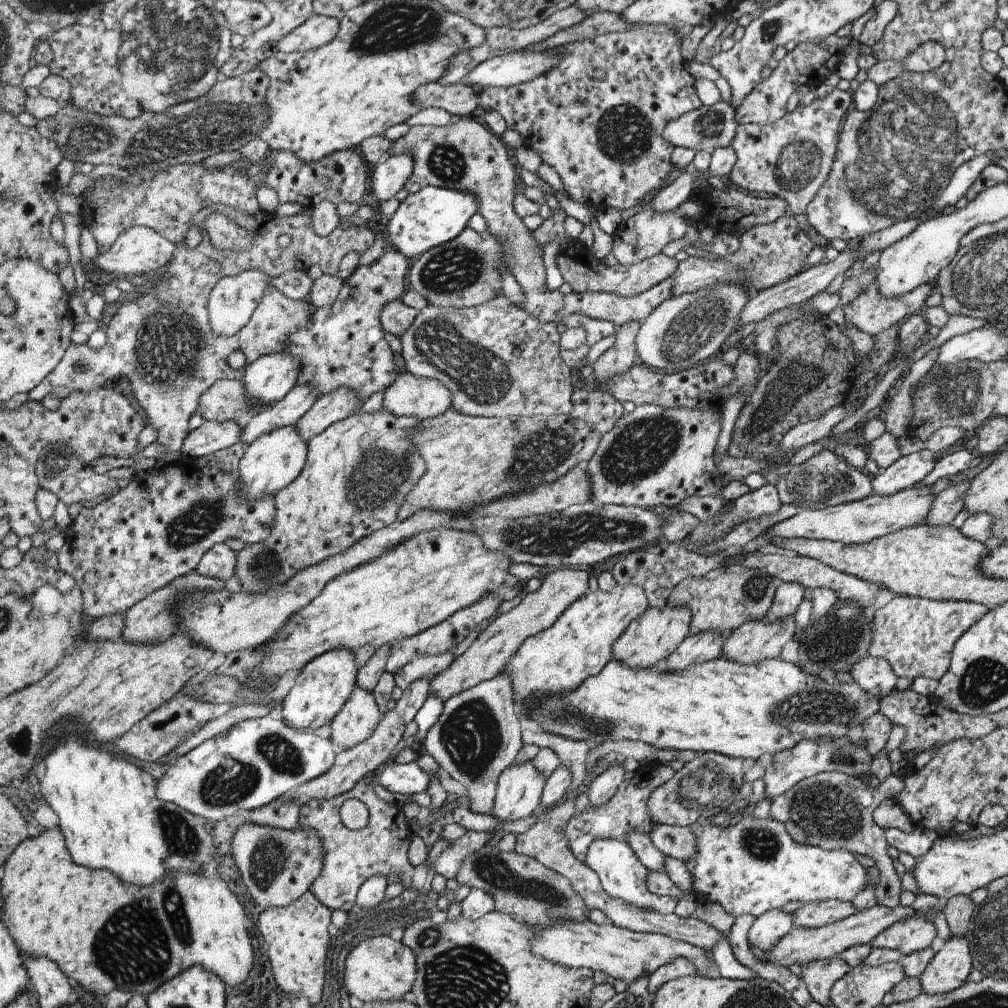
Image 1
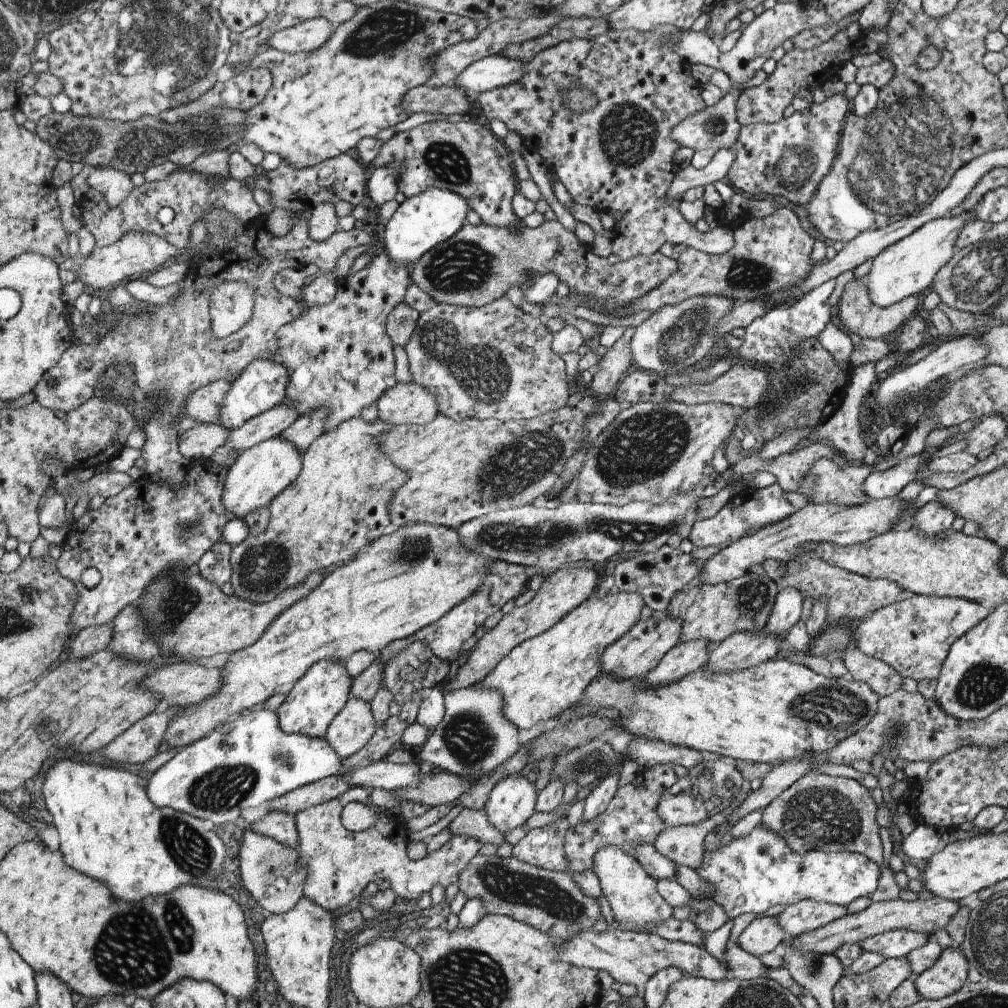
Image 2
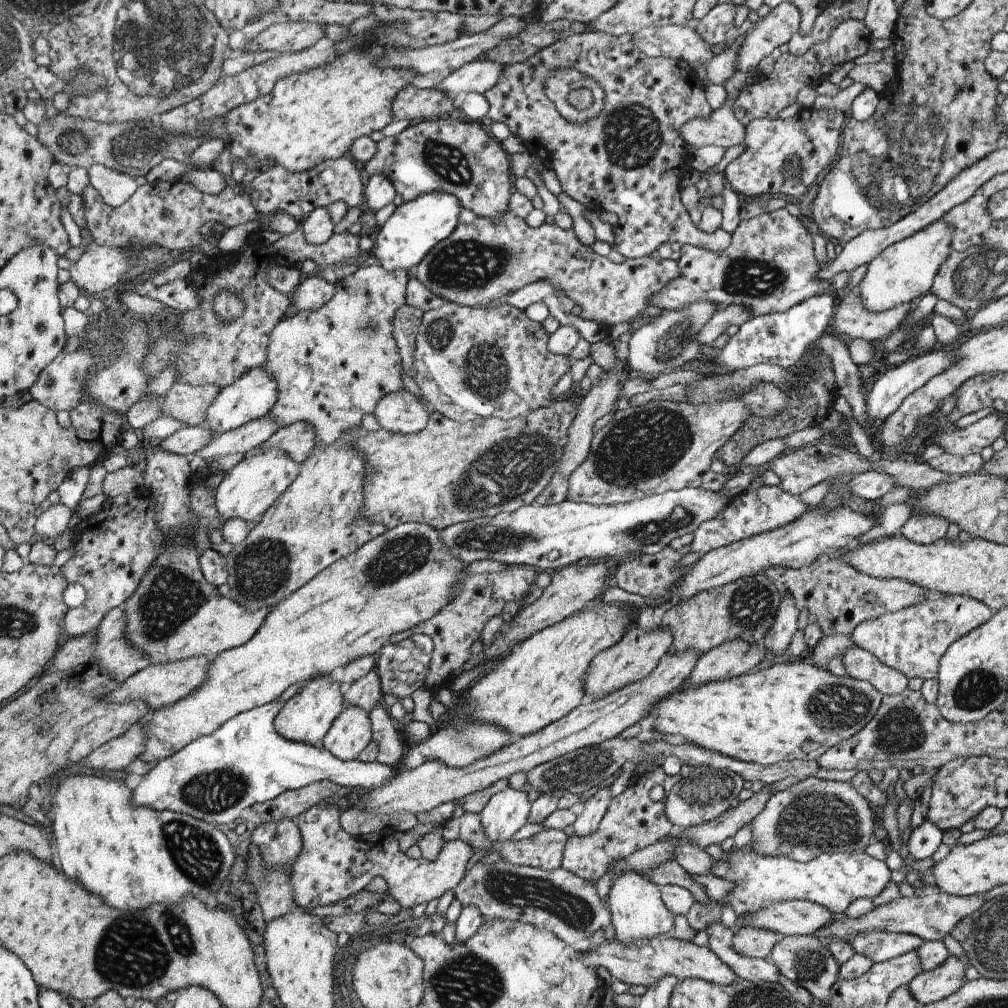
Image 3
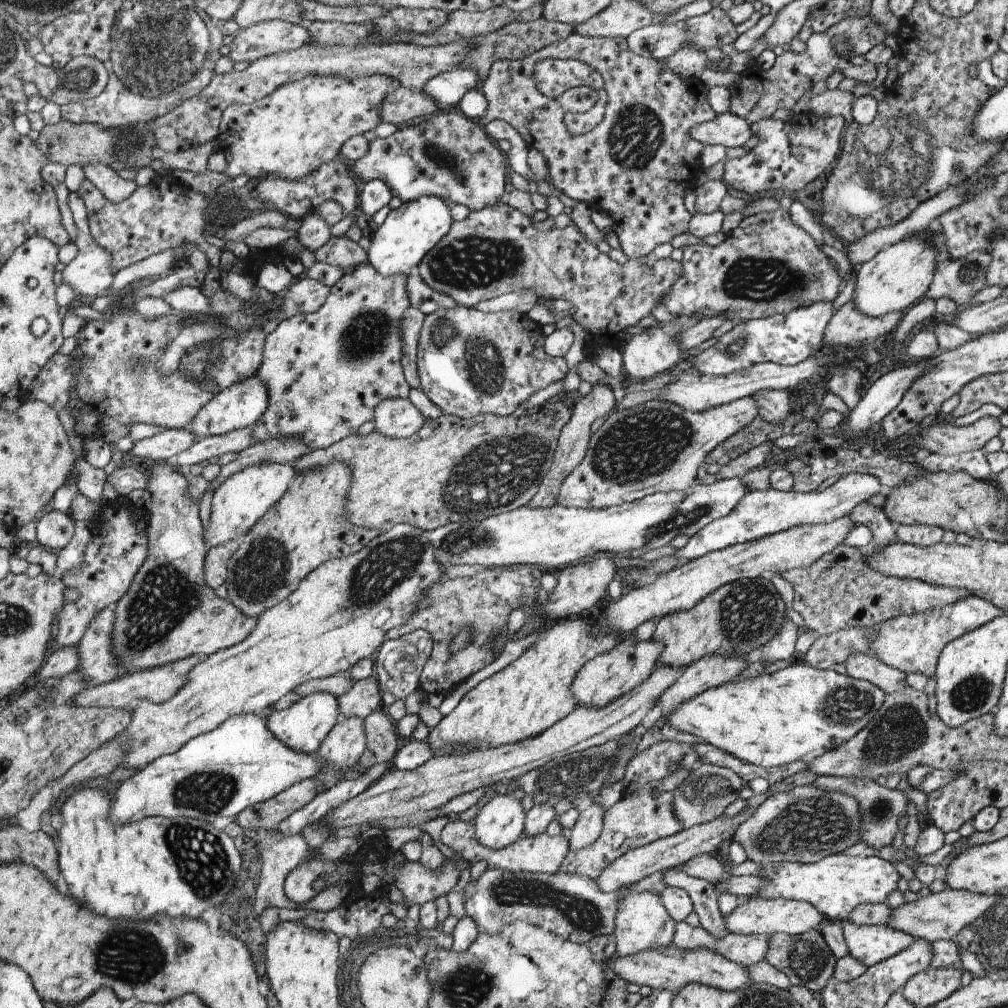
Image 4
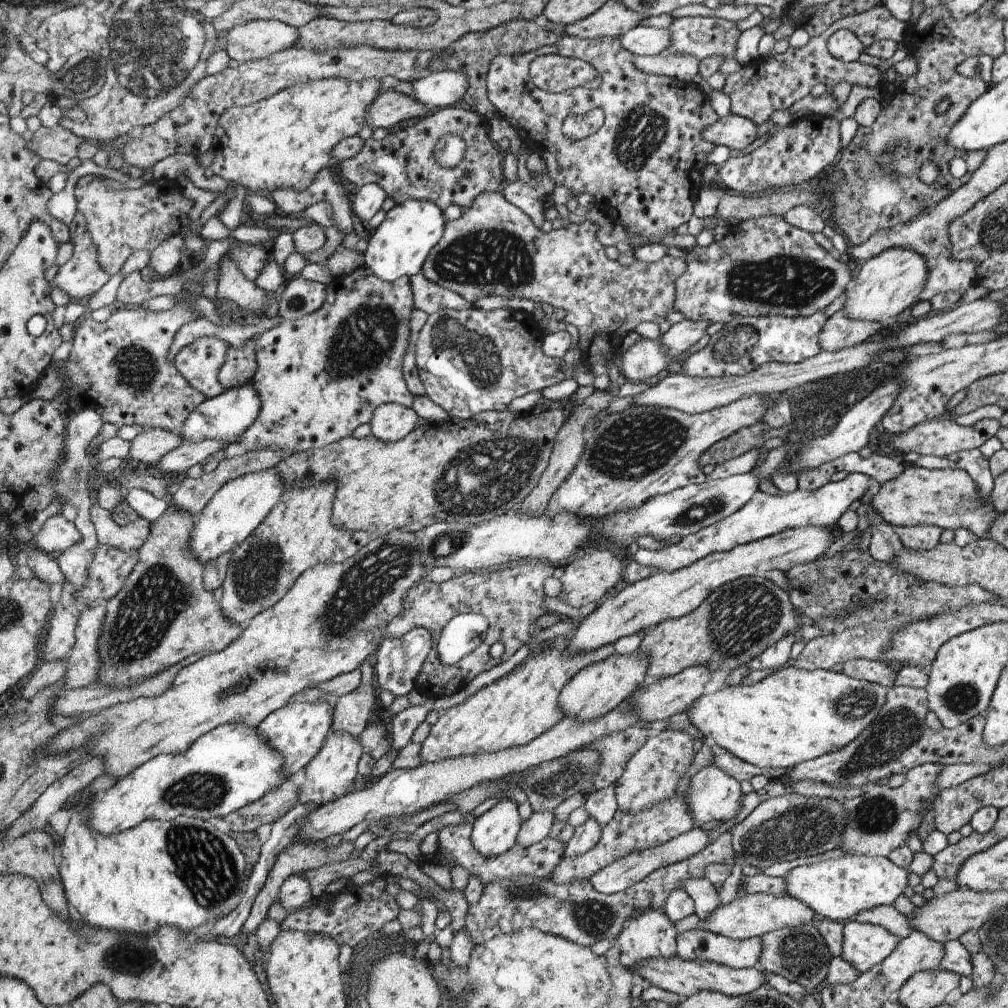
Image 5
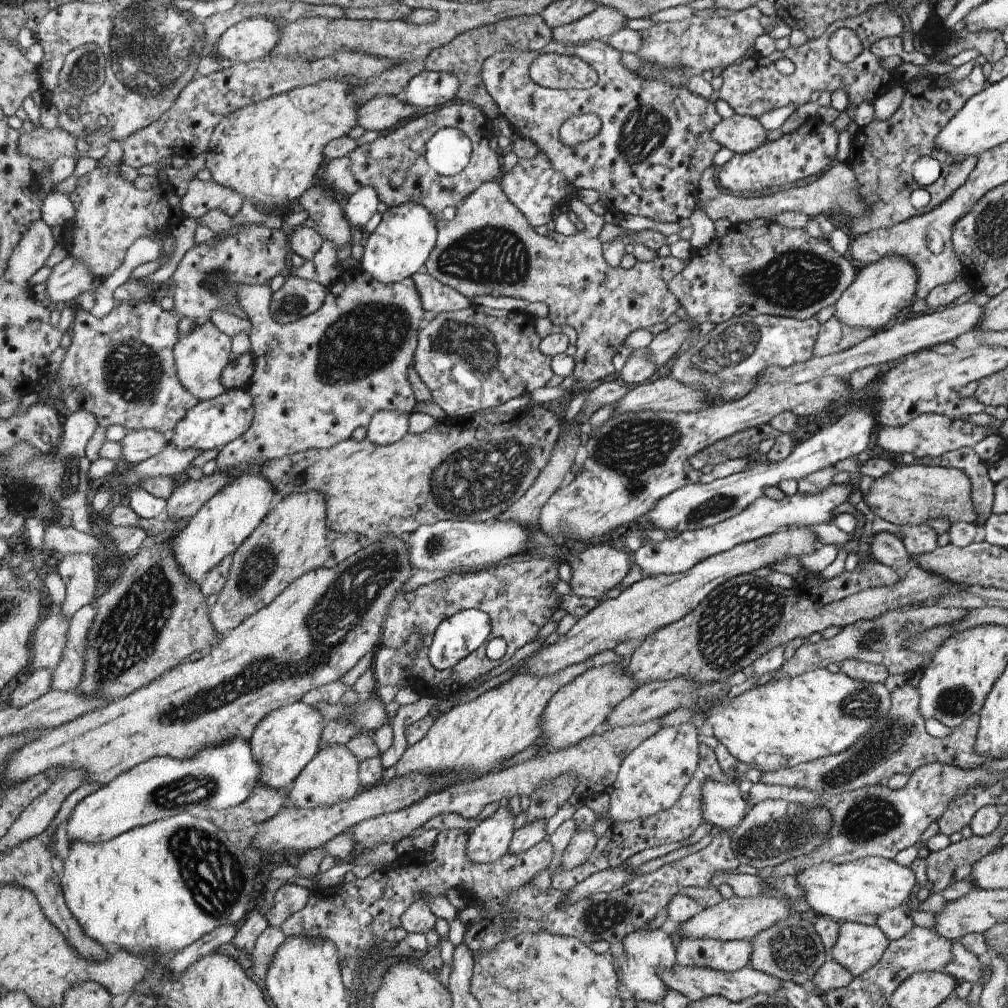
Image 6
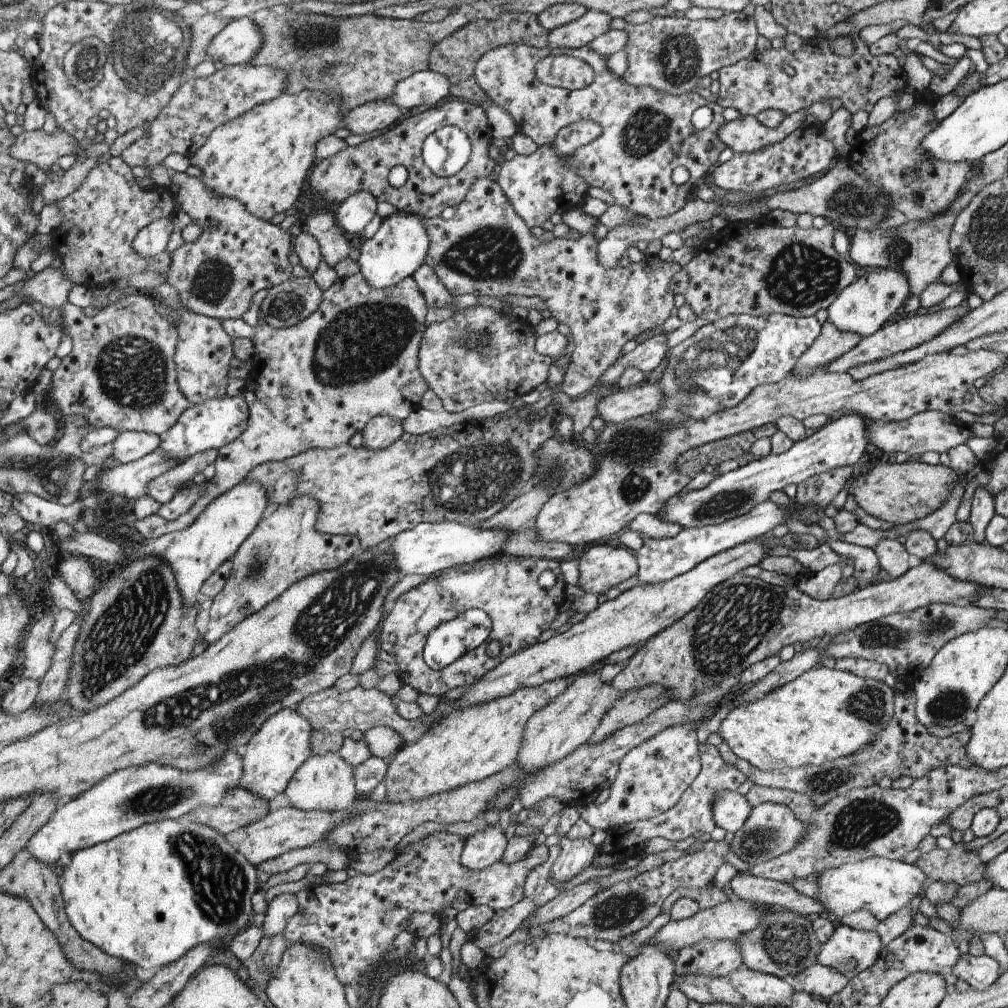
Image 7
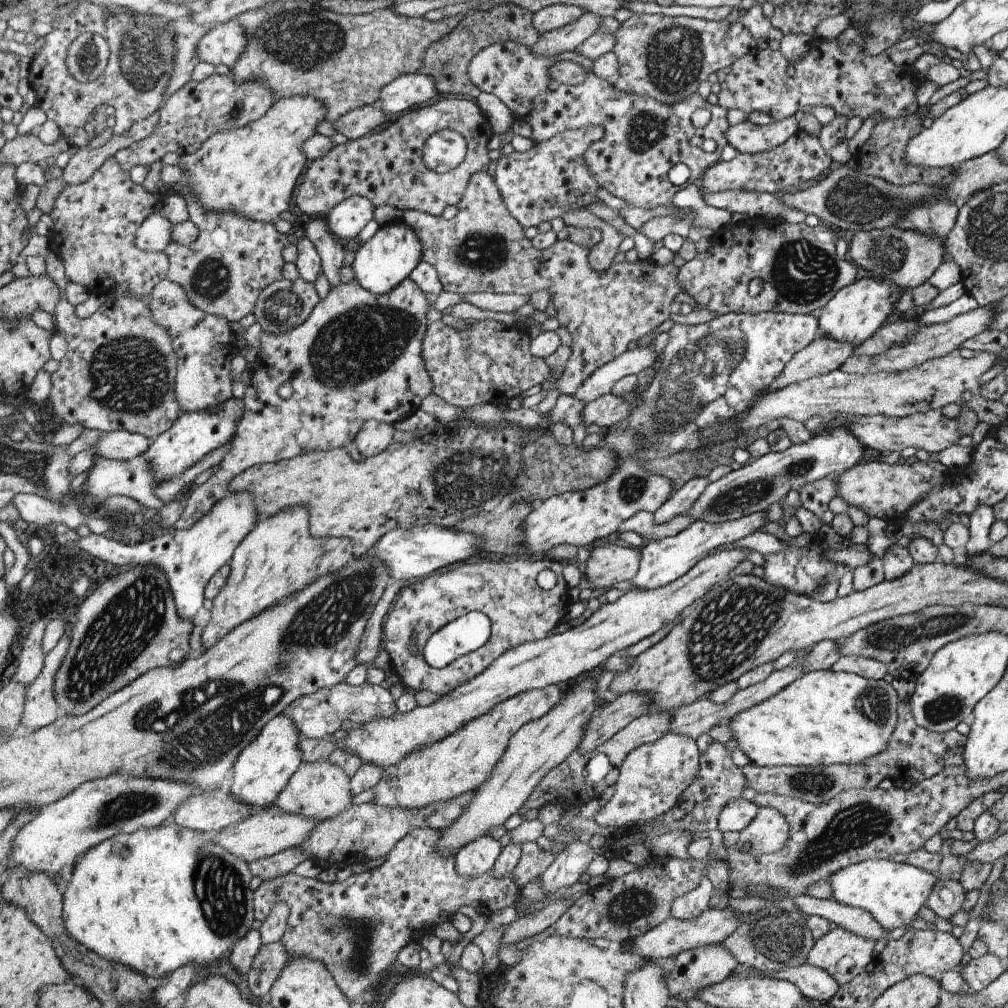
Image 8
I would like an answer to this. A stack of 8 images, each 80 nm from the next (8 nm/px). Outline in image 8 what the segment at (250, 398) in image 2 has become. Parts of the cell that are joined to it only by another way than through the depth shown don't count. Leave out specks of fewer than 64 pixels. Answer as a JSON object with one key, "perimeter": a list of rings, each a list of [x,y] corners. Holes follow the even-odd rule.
{"perimeter":[[[241,398],[227,400],[223,406],[219,404],[205,412],[181,414],[174,427],[153,441],[151,448],[143,454],[143,458],[151,462],[151,468],[155,474],[154,484],[161,484],[163,480],[167,482],[169,478],[175,478],[175,476],[183,476],[191,466],[199,464],[205,456],[225,446],[233,436],[236,436],[243,414],[245,414],[245,402]]]}

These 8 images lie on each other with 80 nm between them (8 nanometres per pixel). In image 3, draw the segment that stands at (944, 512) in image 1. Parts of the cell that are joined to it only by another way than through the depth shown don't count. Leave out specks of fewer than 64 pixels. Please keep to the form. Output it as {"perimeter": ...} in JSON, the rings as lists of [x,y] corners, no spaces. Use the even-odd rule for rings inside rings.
{"perimeter":[[[913,513],[900,528],[899,534],[905,535],[910,541],[916,543],[932,543],[944,536],[949,523],[939,515]]]}

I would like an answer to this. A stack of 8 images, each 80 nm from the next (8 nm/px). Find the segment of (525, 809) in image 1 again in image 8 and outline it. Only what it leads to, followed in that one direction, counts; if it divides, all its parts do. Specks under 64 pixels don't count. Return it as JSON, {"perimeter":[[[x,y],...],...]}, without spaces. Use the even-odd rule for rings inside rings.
{"perimeter":[[[485,834],[454,854],[455,872],[459,876],[471,877],[489,873],[501,850],[501,844],[493,840],[490,834]]]}

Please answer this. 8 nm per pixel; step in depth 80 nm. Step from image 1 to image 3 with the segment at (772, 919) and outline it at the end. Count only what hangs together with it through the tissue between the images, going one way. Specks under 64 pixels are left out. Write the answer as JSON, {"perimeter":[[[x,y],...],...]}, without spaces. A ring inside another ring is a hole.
{"perimeter":[[[746,925],[733,932],[731,942],[735,952],[744,957],[767,959],[776,940],[781,936],[773,931]]]}

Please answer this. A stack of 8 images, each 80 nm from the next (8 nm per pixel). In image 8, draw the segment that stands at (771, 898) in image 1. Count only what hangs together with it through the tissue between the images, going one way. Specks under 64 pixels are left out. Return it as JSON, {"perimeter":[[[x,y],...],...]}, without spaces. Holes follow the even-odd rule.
{"perimeter":[[[888,859],[865,860],[859,864],[851,864],[833,876],[829,882],[833,890],[833,898],[839,904],[856,907],[868,911],[872,918],[887,932],[913,922],[918,917],[926,917],[927,898],[937,882],[931,872],[905,863],[891,862]]]}

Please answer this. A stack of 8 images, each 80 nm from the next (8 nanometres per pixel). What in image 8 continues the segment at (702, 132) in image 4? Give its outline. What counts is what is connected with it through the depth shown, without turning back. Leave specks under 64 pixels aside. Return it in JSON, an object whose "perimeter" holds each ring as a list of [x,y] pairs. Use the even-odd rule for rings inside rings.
{"perimeter":[[[792,115],[765,125],[751,124],[746,119],[735,126],[729,125],[723,136],[726,145],[731,146],[736,153],[751,155],[777,148],[796,131],[798,122]]]}

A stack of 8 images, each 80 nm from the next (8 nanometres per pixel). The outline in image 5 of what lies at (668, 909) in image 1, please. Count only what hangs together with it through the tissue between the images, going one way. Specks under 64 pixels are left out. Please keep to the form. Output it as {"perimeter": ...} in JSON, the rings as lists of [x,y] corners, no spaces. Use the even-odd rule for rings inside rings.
{"perimeter":[[[649,907],[639,911],[622,924],[620,931],[614,938],[614,943],[619,948],[618,962],[625,966],[629,972],[632,972],[632,968],[637,963],[641,963],[643,959],[666,959],[668,956],[675,955],[675,937],[673,923],[667,918],[662,908]]]}

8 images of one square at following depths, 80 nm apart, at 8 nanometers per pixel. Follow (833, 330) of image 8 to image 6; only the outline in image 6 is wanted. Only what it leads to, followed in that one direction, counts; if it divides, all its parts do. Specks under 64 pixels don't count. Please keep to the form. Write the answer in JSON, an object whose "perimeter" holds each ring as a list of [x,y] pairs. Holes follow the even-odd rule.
{"perimeter":[[[897,255],[881,257],[877,262],[857,269],[853,282],[836,300],[834,315],[850,327],[867,327],[877,331],[912,304],[917,279],[918,272],[910,260]]]}

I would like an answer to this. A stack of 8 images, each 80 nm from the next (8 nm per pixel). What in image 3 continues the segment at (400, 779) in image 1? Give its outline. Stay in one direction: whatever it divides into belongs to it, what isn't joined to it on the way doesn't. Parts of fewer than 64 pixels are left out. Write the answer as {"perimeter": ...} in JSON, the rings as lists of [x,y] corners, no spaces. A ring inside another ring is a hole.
{"perimeter":[[[272,702],[262,707],[238,714],[228,720],[218,731],[205,735],[188,744],[172,757],[158,763],[143,778],[134,790],[132,803],[136,807],[149,807],[158,811],[187,813],[211,824],[231,824],[241,812],[253,804],[267,803],[277,799],[284,792],[300,789],[325,779],[336,782],[339,786],[349,786],[364,792],[381,788],[393,779],[400,767],[394,768],[379,762],[364,763],[359,760],[343,761],[328,748],[289,740],[281,736],[275,728],[275,719],[286,702]]]}

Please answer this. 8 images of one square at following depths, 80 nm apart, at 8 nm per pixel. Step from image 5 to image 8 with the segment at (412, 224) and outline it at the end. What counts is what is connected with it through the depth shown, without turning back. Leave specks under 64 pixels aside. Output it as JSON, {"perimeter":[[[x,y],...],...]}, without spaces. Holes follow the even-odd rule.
{"perimeter":[[[403,220],[380,228],[379,233],[367,243],[362,243],[351,265],[354,278],[373,294],[383,295],[398,287],[416,267],[422,257],[422,244],[415,232]]]}

